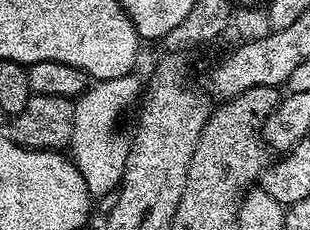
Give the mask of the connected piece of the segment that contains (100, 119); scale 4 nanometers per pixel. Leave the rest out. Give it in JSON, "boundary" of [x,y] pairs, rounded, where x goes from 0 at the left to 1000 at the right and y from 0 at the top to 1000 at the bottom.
{"boundary":[[[426,317],[358,348],[303,352],[239,439],[242,513],[223,661],[297,857],[361,848],[387,813],[406,739],[419,604],[365,574],[410,461],[452,422],[455,361],[442,335],[439,317]]]}

